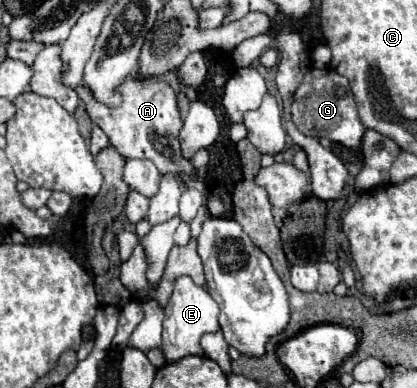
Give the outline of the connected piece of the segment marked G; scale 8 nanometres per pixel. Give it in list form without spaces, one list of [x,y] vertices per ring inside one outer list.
[[[312,68],[306,72],[292,102],[292,122],[306,136],[318,136],[318,138],[326,136],[332,142],[338,142],[346,148],[358,148],[362,134],[366,130],[358,118],[356,102],[348,86],[348,80],[330,68],[322,68],[322,70]]]

